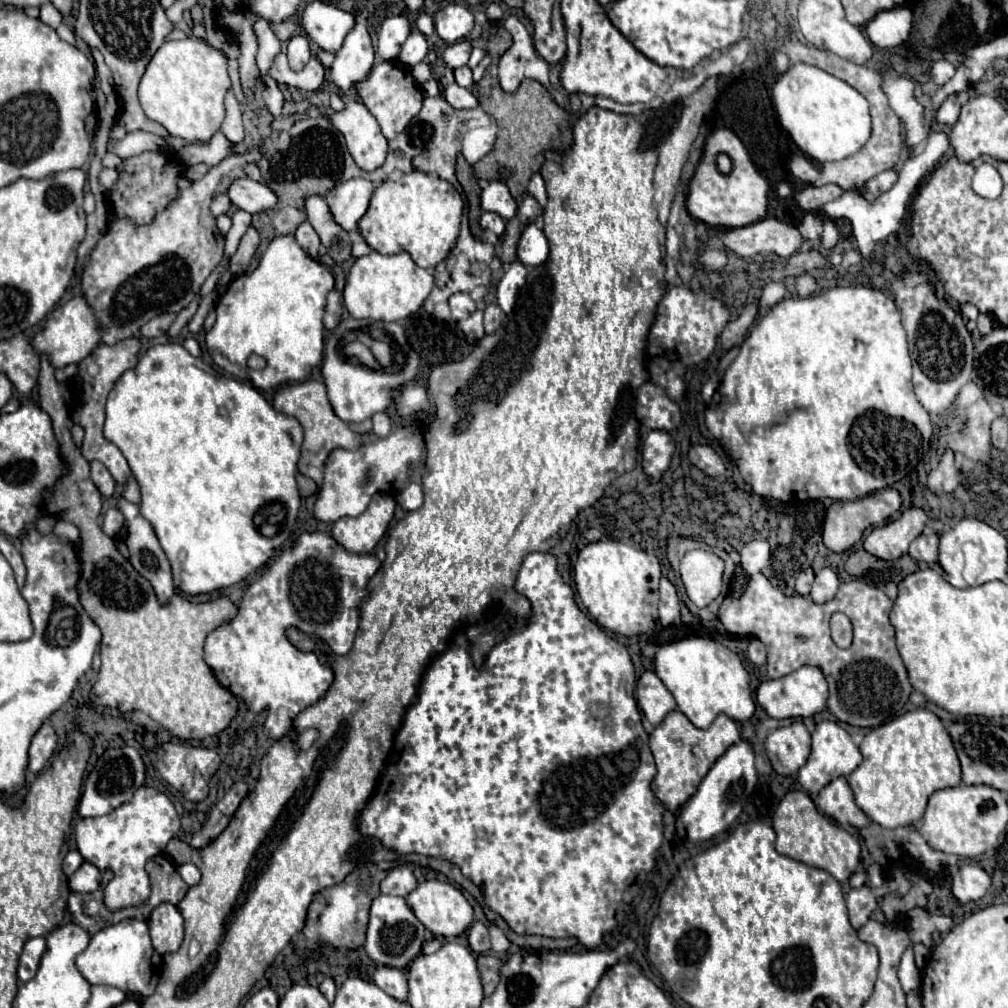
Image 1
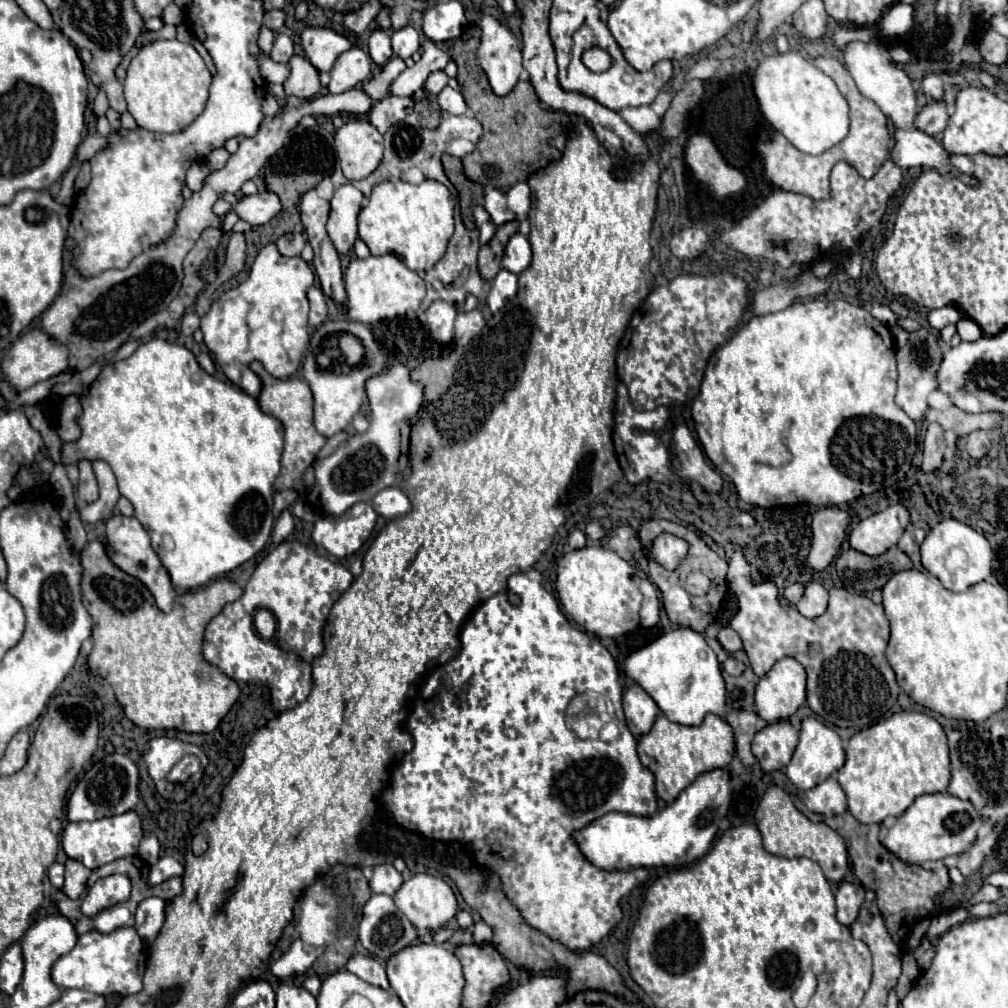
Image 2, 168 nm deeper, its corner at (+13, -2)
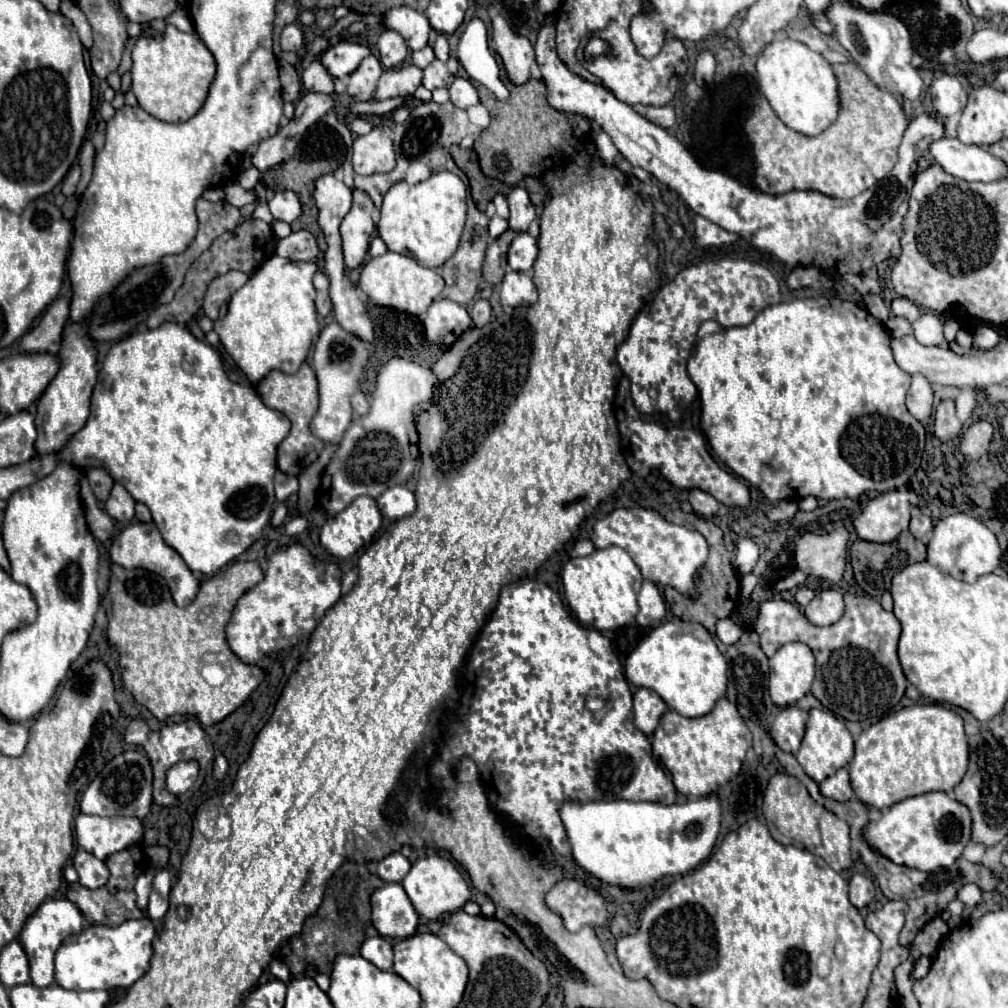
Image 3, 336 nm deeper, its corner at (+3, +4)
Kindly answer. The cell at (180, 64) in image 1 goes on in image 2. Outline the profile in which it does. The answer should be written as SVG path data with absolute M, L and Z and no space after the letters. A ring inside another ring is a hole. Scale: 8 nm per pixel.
M160 39L142 47L132 59L124 79L124 97L130 115L142 129L154 133L180 133L204 111L210 81L212 77L204 59L190 43Z

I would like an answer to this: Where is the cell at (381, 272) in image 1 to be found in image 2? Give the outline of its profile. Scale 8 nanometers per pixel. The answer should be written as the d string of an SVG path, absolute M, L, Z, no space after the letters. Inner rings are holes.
M370 255L368 259L352 259L344 271L344 287L346 303L342 309L348 319L360 323L378 323L382 319L402 317L408 311L416 311L426 295L424 281L396 255Z

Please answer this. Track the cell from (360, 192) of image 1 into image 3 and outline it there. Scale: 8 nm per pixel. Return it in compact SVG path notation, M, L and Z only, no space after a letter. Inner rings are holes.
M354 189L354 205L344 217L340 225L340 233L344 239L344 265L346 269L356 269L364 263L368 255L370 237L374 233L374 221L372 221L374 205L372 199L364 193Z

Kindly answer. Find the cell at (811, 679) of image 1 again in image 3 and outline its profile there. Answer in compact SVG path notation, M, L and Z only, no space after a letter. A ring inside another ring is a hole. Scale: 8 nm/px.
M794 641L782 645L770 657L770 697L778 707L794 705L802 699L814 679L814 655L808 645Z

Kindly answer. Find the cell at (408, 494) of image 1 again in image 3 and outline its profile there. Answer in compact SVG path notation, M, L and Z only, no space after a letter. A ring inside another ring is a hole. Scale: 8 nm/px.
M392 487L388 491L384 491L378 499L376 499L380 511L384 517L388 519L402 519L414 513L416 509L416 501L414 501L414 493L406 487Z

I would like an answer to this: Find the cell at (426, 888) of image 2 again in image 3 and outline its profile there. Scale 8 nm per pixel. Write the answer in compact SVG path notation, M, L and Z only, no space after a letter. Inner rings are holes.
M440 855L418 859L408 871L408 875L402 879L402 887L408 893L414 909L428 921L434 921L444 913L454 913L462 909L464 903L470 899L470 887L458 867L450 859L444 859Z

